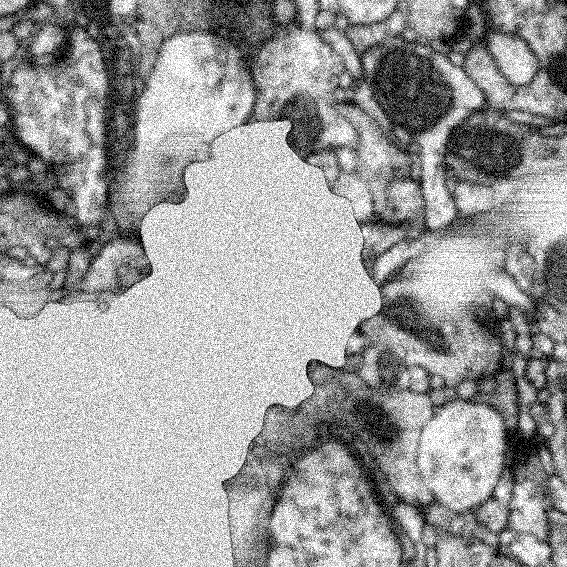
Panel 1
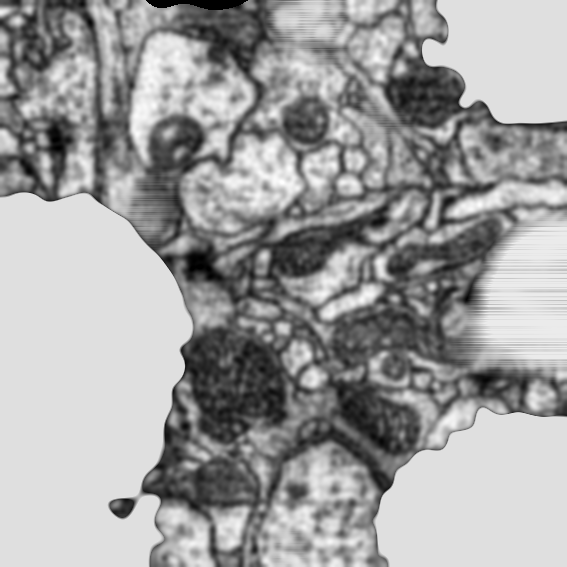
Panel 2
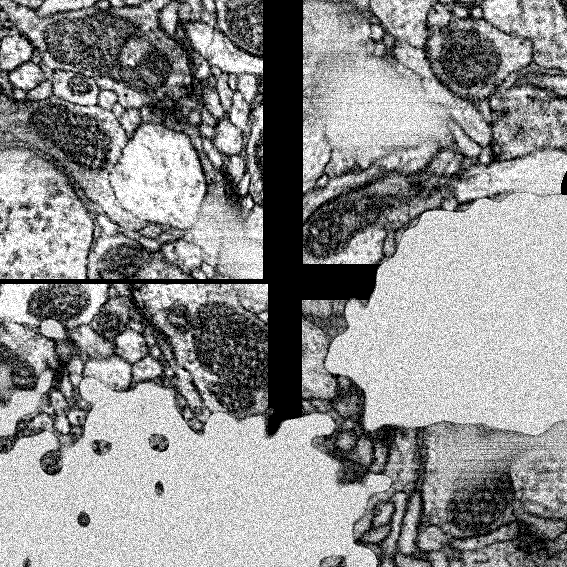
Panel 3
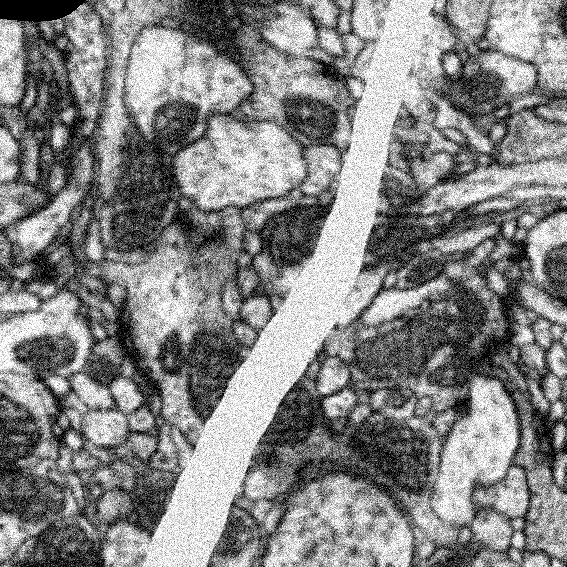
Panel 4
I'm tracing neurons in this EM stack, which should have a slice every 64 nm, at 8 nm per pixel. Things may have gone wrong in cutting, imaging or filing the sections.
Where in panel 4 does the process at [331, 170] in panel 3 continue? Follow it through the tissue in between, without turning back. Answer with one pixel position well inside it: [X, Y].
[324, 159]

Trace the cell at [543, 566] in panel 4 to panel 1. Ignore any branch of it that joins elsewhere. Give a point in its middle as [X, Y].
[528, 549]

